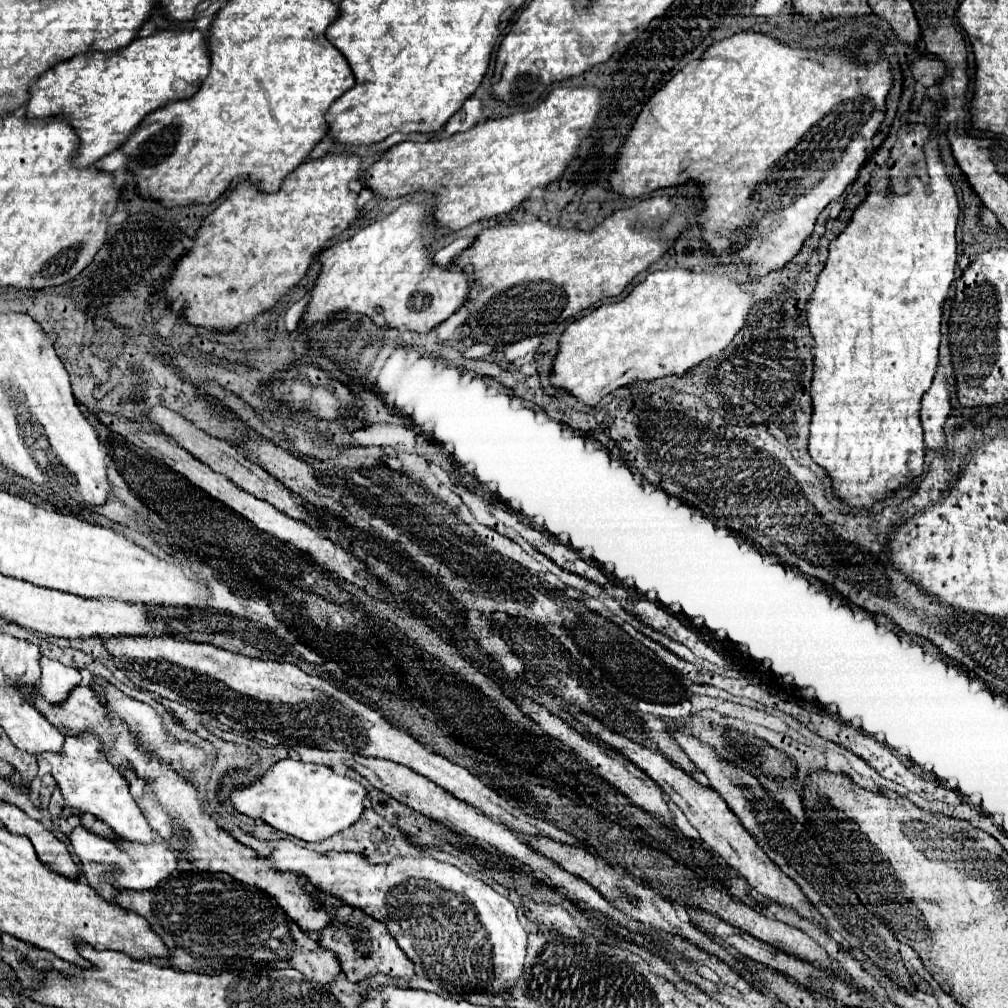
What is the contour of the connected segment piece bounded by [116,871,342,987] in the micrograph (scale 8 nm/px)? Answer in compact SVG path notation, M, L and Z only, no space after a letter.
M178 873L160 881L160 897L156 889L140 893L120 891L116 903L146 917L170 949L170 965L180 971L218 975L224 971L260 971L260 967L292 967L322 987L342 973L340 959L300 931L282 907L272 905L276 903L272 897L260 889L236 883L236 879L224 873Z

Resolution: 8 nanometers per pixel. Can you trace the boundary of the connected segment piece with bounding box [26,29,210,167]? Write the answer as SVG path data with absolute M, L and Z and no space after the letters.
M184 29L168 33L162 39L162 31L150 35L150 37L138 37L130 45L120 47L116 51L92 51L76 55L58 67L52 67L50 71L40 77L32 89L30 89L30 101L26 105L28 117L64 117L74 127L78 139L80 139L80 151L74 159L78 167L90 167L104 155L118 149L132 131L144 121L146 115L152 111L180 99L192 97L192 93L198 91L200 83L206 79L210 71L210 47L206 33L198 29Z

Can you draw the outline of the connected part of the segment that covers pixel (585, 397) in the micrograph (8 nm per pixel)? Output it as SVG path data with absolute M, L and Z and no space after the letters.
M726 263L712 271L692 271L684 267L652 271L646 281L638 283L622 301L604 303L566 327L554 361L552 385L570 391L588 405L596 405L604 395L612 393L620 385L638 379L652 381L672 373L684 375L690 367L696 367L700 361L726 349L734 335L744 327L756 303L754 293L744 289L746 283L748 267L744 263Z

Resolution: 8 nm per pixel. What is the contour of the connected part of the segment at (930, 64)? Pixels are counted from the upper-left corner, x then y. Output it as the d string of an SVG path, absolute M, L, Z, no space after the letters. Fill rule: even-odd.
M918 59L912 63L912 75L916 81L920 81L924 87L932 87L938 81L942 81L948 73L948 67L940 59Z

